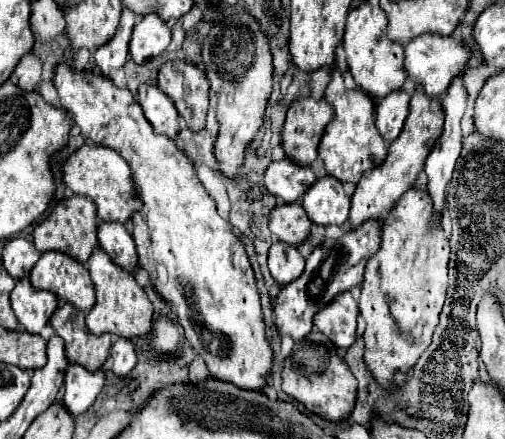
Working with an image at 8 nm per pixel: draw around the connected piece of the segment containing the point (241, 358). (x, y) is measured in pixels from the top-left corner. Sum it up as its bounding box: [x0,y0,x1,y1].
[53,62,273,392]

